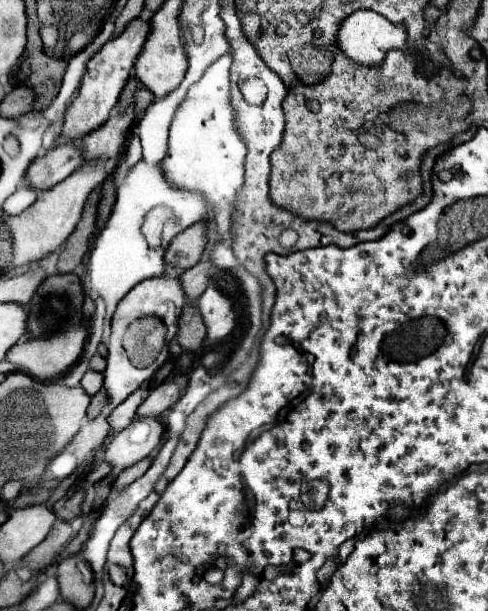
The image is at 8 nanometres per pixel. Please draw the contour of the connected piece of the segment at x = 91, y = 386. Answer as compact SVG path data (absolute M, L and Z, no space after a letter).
M87 371L81 379L81 387L89 393L89 395L95 395L101 387L103 387L103 377L101 373L95 373L95 371Z

